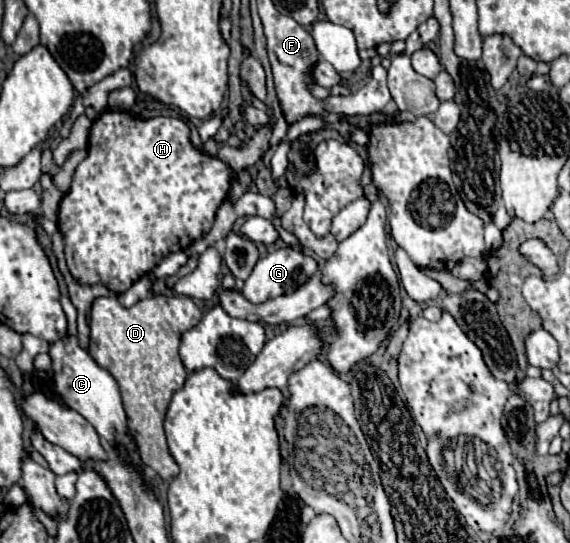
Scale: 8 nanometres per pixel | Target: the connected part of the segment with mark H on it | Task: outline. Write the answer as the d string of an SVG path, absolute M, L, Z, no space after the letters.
M106 108L92 122L88 156L78 164L70 190L58 208L58 228L64 236L70 274L80 284L102 284L114 294L126 292L162 258L176 250L186 250L210 232L216 210L230 194L230 176L232 170L226 162L192 146L190 128L184 120L172 116L142 120L126 110Z

